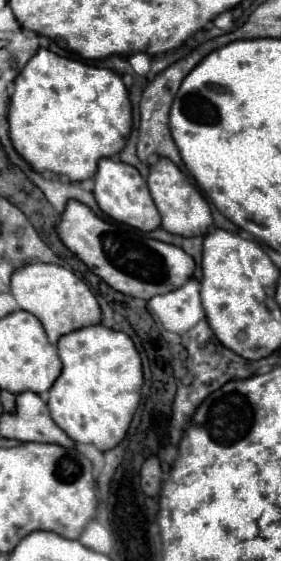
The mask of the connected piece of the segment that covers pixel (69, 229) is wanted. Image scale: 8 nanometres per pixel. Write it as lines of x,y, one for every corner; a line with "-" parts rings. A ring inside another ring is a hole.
74,199
66,203
66,209
56,223
56,233
60,241
80,261
84,261
94,275
98,275
112,289
124,295
150,299
150,295
174,291
174,287
182,287
182,283
186,283
194,271
194,259
180,247
140,237
136,229
128,229
122,223
100,219
88,205

